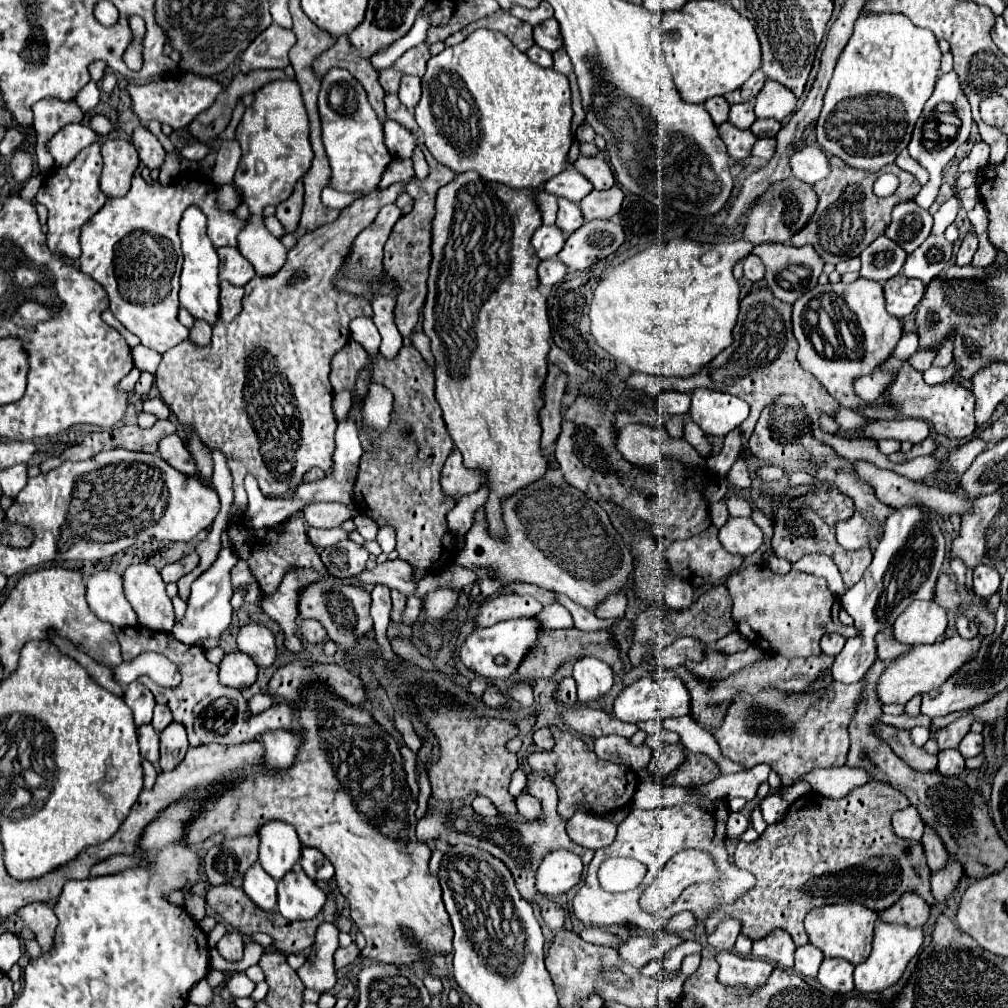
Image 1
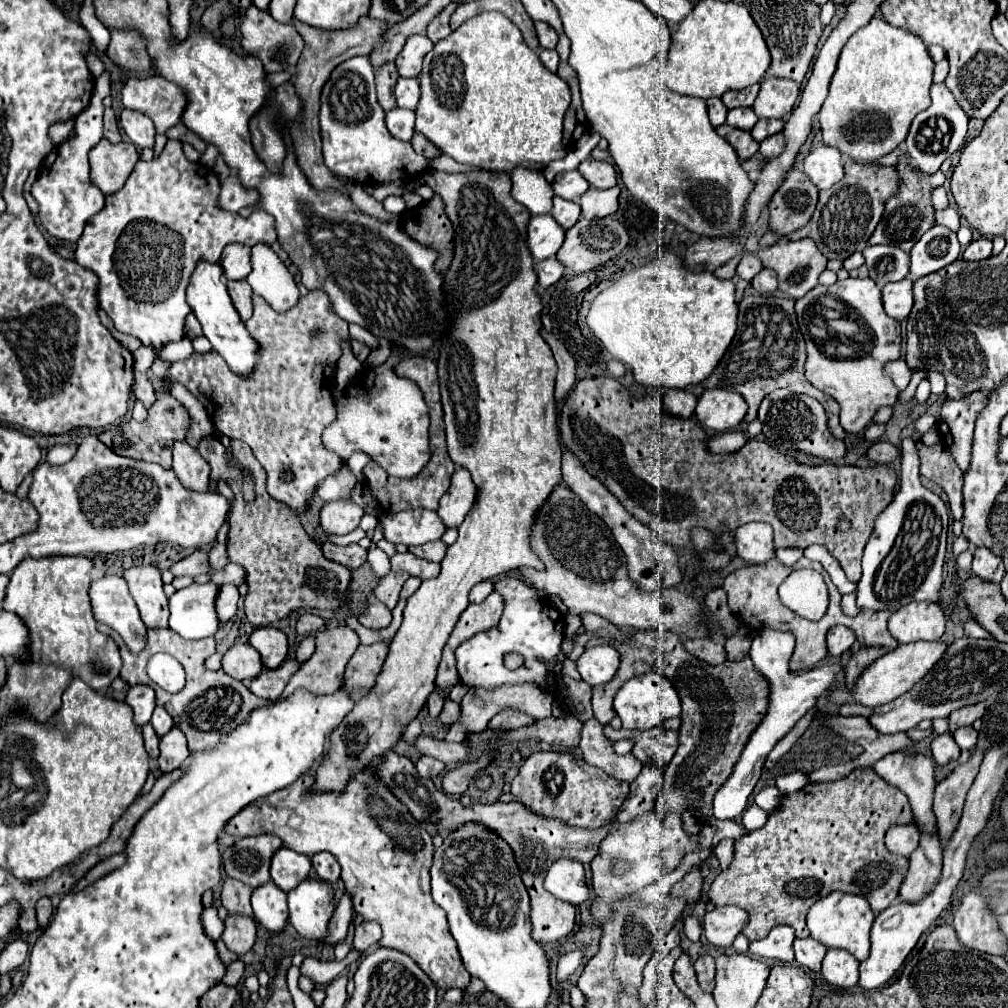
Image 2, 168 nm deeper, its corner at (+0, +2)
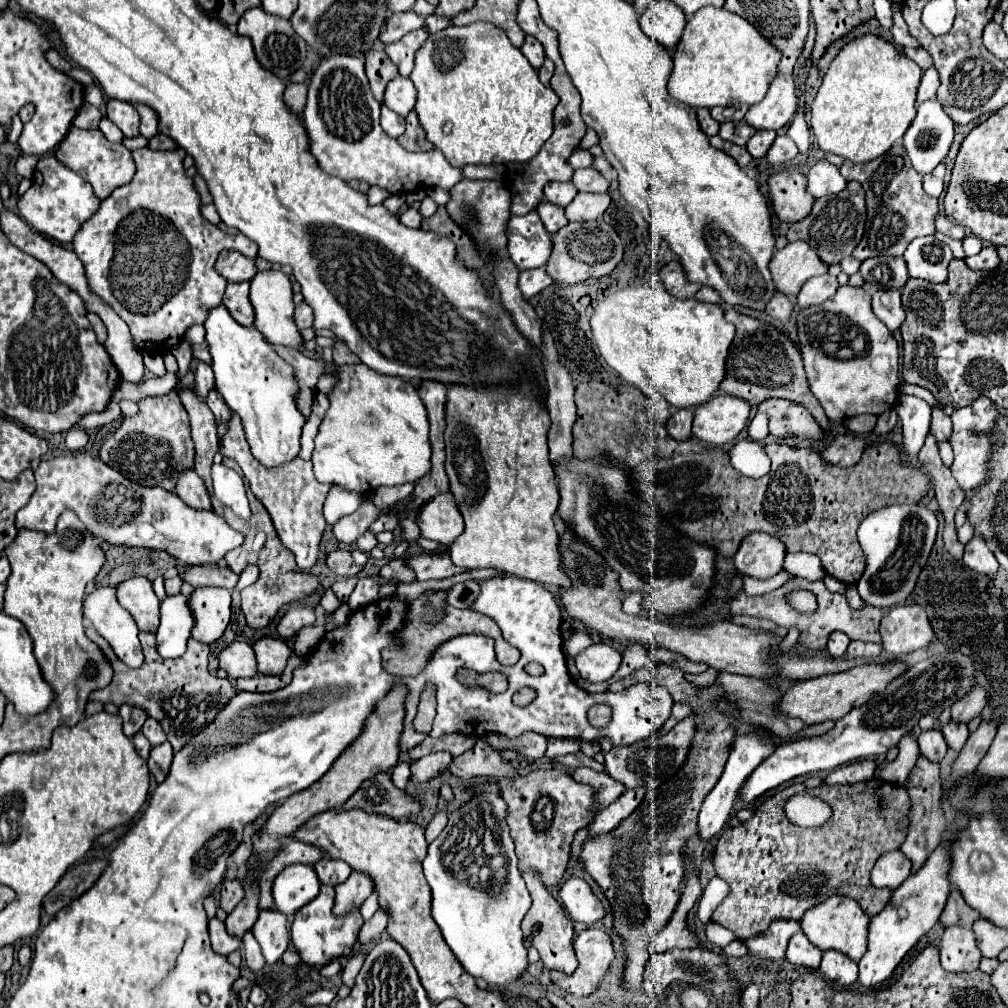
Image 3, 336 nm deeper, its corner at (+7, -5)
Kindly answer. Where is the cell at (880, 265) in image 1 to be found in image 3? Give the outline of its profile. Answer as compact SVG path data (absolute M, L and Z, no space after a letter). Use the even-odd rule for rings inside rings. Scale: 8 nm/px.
M876 256L868 258L860 266L860 274L870 292L876 290L902 290L908 280L908 268L904 258L894 256Z

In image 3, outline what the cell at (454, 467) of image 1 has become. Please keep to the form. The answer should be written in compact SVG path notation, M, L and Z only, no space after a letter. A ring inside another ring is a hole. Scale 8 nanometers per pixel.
M448 492L424 504L416 516L416 524L424 538L440 542L442 546L450 546L464 528L462 514L458 512L458 506Z

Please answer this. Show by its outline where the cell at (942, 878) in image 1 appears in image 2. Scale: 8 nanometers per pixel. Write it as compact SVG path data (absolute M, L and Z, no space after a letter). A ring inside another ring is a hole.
M975 749L973 757L965 765L957 765L947 779L937 783L933 811L937 817L937 829L941 833L943 849L949 843L949 837L953 837L953 829L957 829L957 821L961 819L967 791L973 785L981 759L983 759L983 751Z

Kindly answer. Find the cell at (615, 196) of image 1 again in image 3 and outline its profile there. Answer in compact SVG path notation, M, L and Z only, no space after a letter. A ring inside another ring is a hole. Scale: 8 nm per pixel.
M576 194L576 198L566 206L566 218L572 222L598 220L610 206L608 194Z

